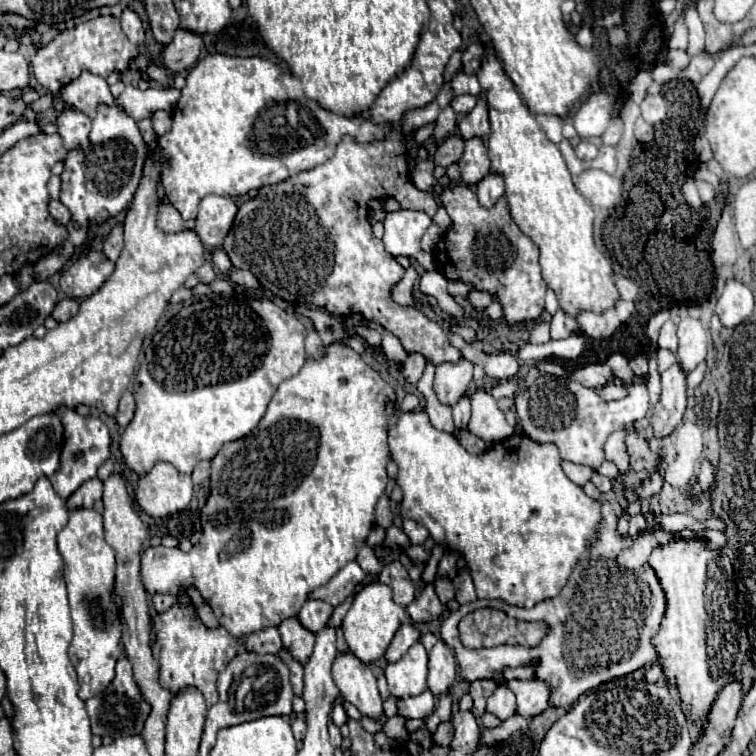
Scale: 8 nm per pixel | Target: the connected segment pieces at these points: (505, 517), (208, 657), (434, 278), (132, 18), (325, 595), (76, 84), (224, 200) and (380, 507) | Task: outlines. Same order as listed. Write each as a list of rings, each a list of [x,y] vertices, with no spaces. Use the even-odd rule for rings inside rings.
[[[424,411],[402,413],[400,419],[398,419],[398,423],[396,423],[396,427],[392,427],[388,431],[388,445],[390,445],[392,459],[398,465],[398,477],[396,477],[396,481],[398,481],[400,489],[402,489],[402,493],[404,493],[404,499],[402,499],[402,517],[414,519],[420,525],[424,525],[428,529],[430,537],[438,545],[446,545],[446,549],[450,549],[450,551],[460,551],[460,555],[468,563],[468,569],[470,569],[470,575],[472,575],[478,599],[502,599],[502,601],[508,601],[512,605],[534,607],[536,603],[540,603],[544,599],[550,599],[550,597],[556,597],[562,591],[562,587],[566,585],[566,581],[568,581],[568,577],[570,577],[570,573],[572,573],[578,557],[586,551],[586,543],[596,533],[596,527],[598,527],[598,523],[602,519],[602,511],[600,511],[600,501],[590,499],[580,485],[574,485],[564,475],[564,471],[560,467],[562,459],[558,455],[558,447],[556,445],[536,443],[534,439],[526,437],[526,433],[522,431],[522,427],[516,425],[514,433],[510,437],[506,437],[500,443],[488,447],[484,453],[474,455],[474,453],[468,453],[452,433],[434,429],[434,425],[430,423],[430,419],[428,419],[428,415]]]
[[[182,599],[180,603],[174,603],[168,611],[156,615],[154,619],[156,641],[152,645],[152,651],[160,663],[160,683],[166,689],[178,693],[180,689],[194,685],[202,691],[210,707],[218,703],[216,677],[236,657],[238,641],[224,627],[208,629],[200,619],[192,619],[194,609],[186,607],[186,603],[188,599]]]
[[[432,271],[432,273],[424,273],[420,277],[418,289],[422,295],[432,295],[438,301],[438,307],[442,311],[446,311],[454,317],[460,317],[462,307],[454,301],[454,297],[450,297],[450,293],[446,291],[446,285],[448,285],[448,279],[444,275],[440,275],[438,271]]]
[[[124,9],[124,13],[122,13],[122,31],[126,33],[126,37],[134,45],[140,45],[144,41],[142,21],[140,21],[140,17],[132,9]]]
[[[350,561],[348,565],[344,565],[332,579],[330,583],[326,583],[324,587],[316,589],[314,593],[310,593],[310,599],[322,599],[328,601],[330,605],[340,605],[352,591],[354,587],[366,577],[366,573],[360,569],[358,561]]]
[[[82,71],[78,79],[62,87],[60,97],[70,107],[86,113],[88,117],[96,117],[98,105],[114,105],[114,97],[110,93],[110,87],[106,79],[100,75],[92,75],[90,71]]]
[[[208,195],[200,203],[200,211],[196,217],[196,227],[194,231],[202,239],[202,243],[210,249],[220,247],[226,233],[232,227],[232,221],[236,217],[236,203],[230,197],[220,197],[220,195]]]
[[[382,495],[378,505],[376,505],[376,525],[388,529],[392,525],[392,511],[390,511],[390,503],[388,503],[388,495]]]

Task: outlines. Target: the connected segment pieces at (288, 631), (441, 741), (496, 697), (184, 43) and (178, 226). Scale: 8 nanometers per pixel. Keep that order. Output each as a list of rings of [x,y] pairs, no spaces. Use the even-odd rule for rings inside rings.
[[[288,617],[278,625],[280,637],[282,637],[282,645],[294,655],[294,659],[298,659],[302,665],[308,663],[312,649],[314,649],[314,633],[308,631],[306,627],[302,627],[302,623],[296,617]]]
[[[444,721],[438,725],[438,729],[434,731],[434,743],[440,745],[440,747],[448,747],[450,741],[454,737],[454,729],[452,729],[452,723],[450,721]]]
[[[496,689],[496,693],[492,697],[488,697],[486,711],[494,713],[502,721],[512,717],[514,709],[516,709],[516,697],[510,689]]]
[[[178,29],[174,33],[174,39],[170,41],[170,45],[164,45],[164,49],[160,53],[160,61],[166,69],[180,73],[198,61],[200,49],[202,49],[200,35]]]
[[[162,203],[158,209],[158,227],[164,233],[178,233],[178,231],[184,231],[184,219],[172,205]]]

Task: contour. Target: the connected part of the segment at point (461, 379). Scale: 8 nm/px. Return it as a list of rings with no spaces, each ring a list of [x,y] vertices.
[[[460,359],[458,363],[440,363],[436,367],[436,379],[434,379],[434,391],[438,399],[446,405],[454,405],[468,389],[472,381],[474,363],[468,359]]]

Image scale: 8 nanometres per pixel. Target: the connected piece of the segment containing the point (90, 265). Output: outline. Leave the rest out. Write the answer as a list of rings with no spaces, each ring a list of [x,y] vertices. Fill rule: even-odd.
[[[92,249],[60,275],[60,289],[74,299],[86,299],[96,293],[112,273],[114,263],[102,251]]]

